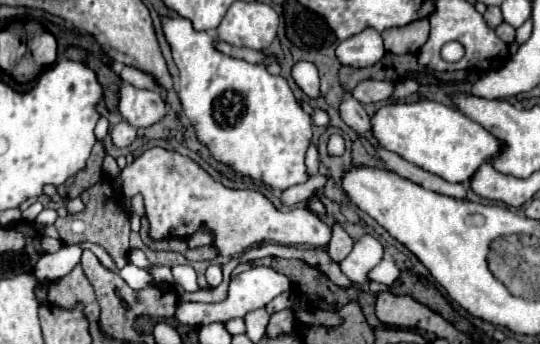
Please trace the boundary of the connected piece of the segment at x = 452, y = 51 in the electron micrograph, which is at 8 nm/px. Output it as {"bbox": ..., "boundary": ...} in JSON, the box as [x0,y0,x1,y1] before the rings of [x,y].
{"bbox":[442,42,464,62],"boundary":[[[448,42],[448,44],[442,48],[442,56],[444,56],[448,62],[458,62],[458,60],[464,56],[464,48],[462,48],[458,42]]]}

